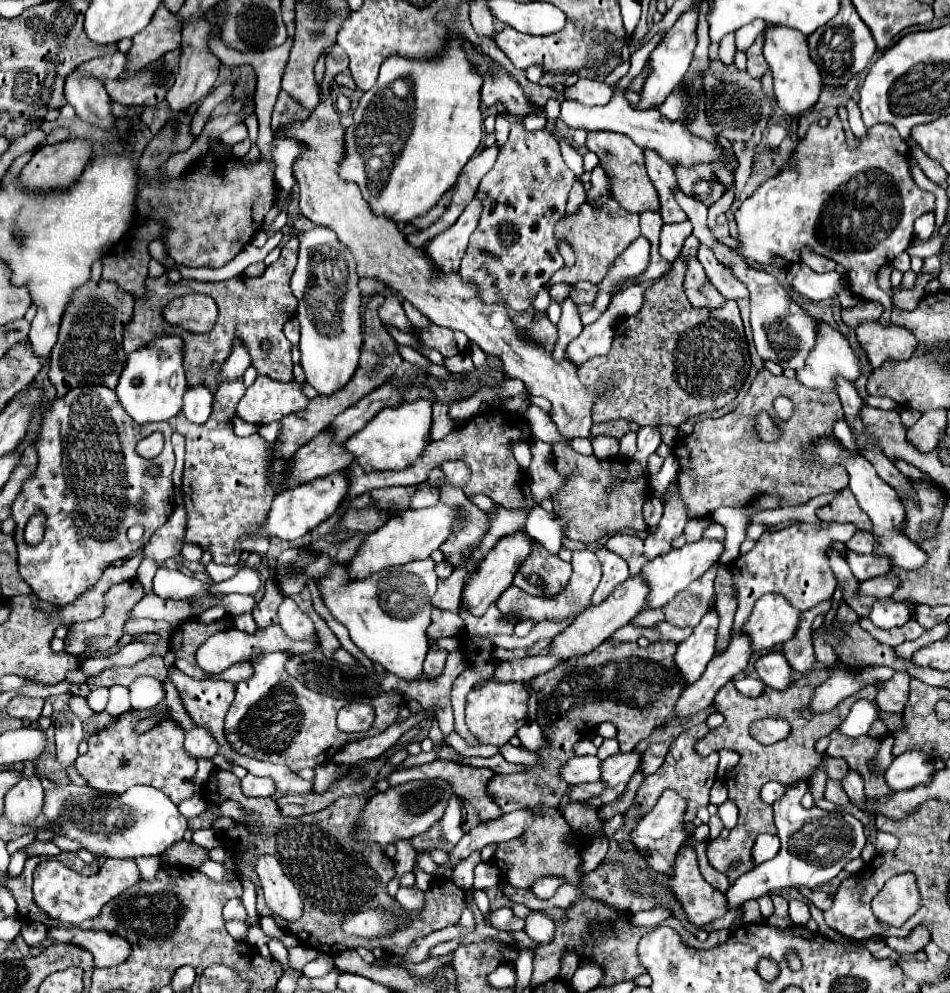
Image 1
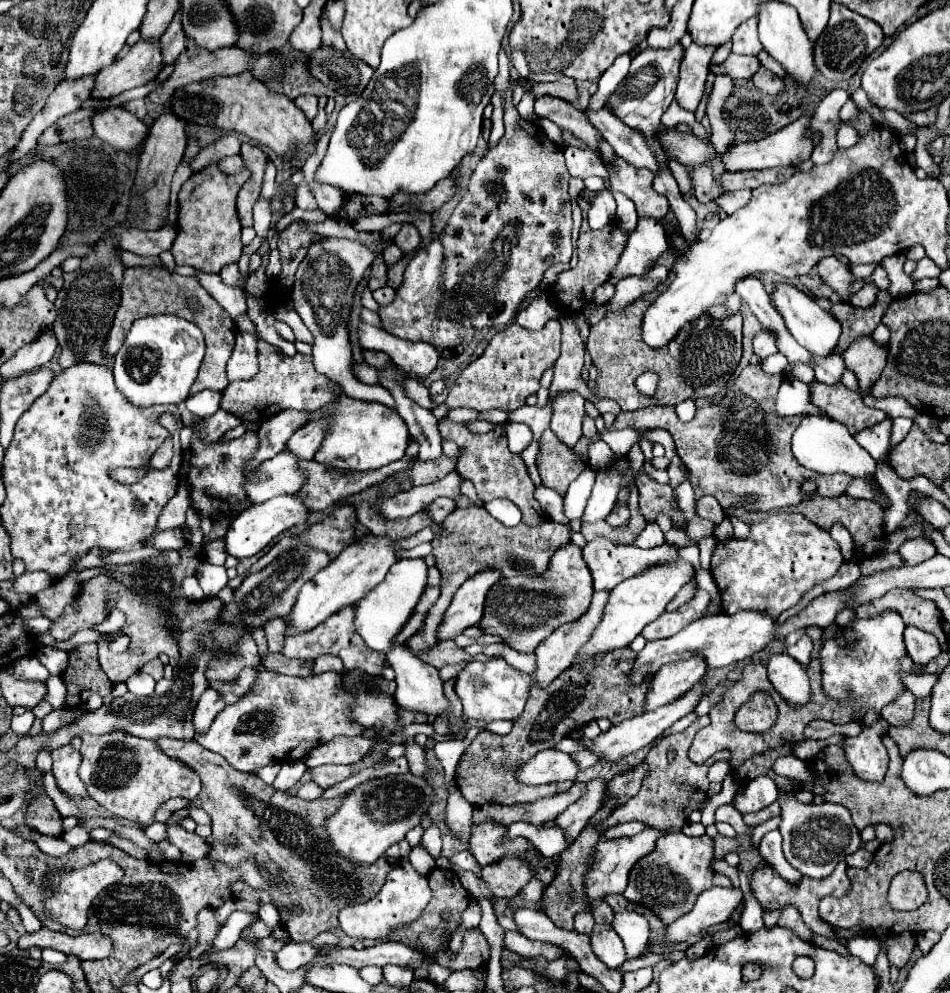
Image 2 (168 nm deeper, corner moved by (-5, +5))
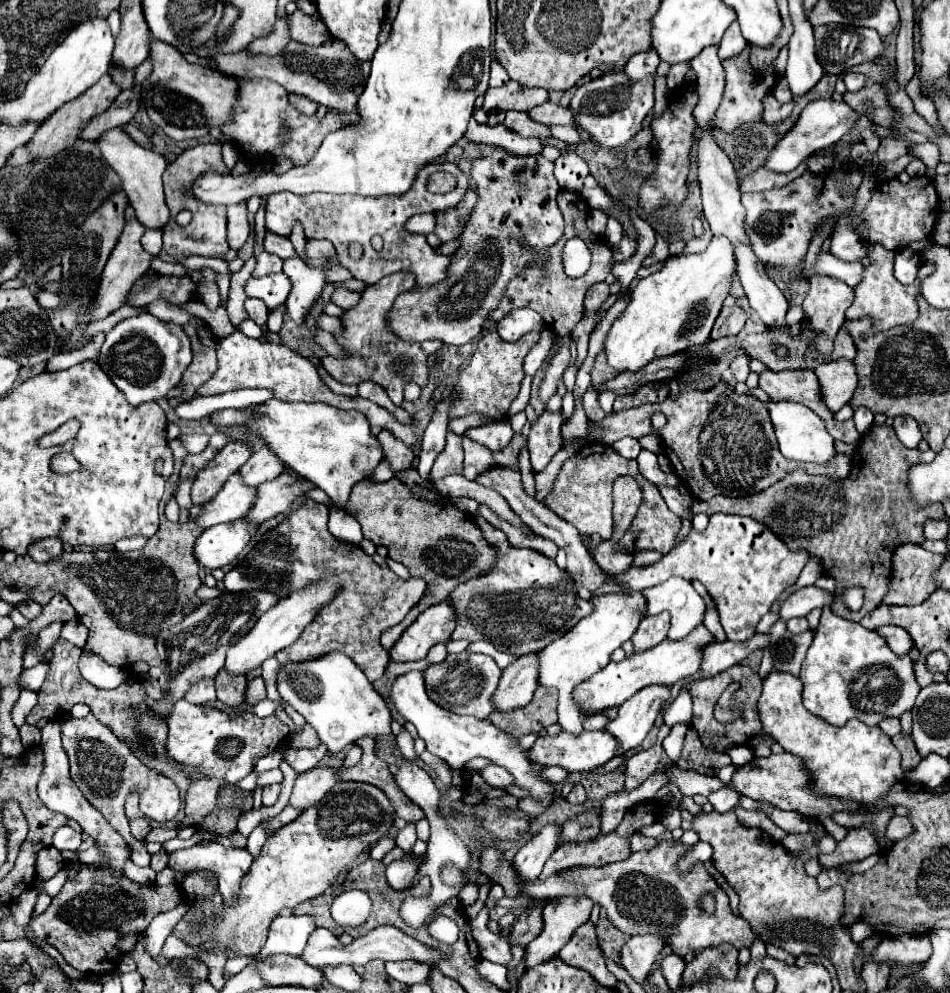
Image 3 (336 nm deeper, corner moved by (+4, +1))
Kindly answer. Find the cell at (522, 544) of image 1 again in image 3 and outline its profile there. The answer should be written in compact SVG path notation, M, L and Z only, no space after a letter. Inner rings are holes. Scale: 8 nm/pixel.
M443 600L427 608L419 620L415 620L399 638L399 642L389 650L393 662L423 660L435 644L447 642L455 630L455 606L451 600Z

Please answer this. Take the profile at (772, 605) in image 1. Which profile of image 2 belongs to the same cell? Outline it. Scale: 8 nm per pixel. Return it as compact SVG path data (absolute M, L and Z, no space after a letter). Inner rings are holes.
M738 612L734 616L728 616L728 614L702 616L670 638L648 642L634 658L630 684L640 686L648 676L654 676L662 666L678 662L678 660L688 660L690 656L704 658L708 670L730 666L734 662L750 658L754 652L758 652L770 644L774 624L776 624L776 620L772 620L764 614L756 614L756 612Z

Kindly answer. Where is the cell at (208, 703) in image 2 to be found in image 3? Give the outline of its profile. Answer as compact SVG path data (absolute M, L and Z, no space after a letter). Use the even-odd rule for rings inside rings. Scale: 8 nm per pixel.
M205 678L201 682L197 682L185 696L187 702L195 704L195 706L201 706L201 704L213 704L217 702L217 696L215 696L215 686L213 686L213 680L211 678Z

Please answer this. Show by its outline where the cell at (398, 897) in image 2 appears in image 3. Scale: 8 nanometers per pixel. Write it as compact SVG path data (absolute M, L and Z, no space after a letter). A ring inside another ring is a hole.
M407 856L403 860L393 860L387 866L387 882L393 890L411 888L415 874L417 874L417 862L411 856Z

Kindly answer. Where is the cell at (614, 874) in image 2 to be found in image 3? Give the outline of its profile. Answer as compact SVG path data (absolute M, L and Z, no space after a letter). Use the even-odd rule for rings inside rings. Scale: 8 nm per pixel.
M557 896L543 908L543 932L527 946L527 968L547 962L571 940L573 932L591 916L595 902L591 898Z

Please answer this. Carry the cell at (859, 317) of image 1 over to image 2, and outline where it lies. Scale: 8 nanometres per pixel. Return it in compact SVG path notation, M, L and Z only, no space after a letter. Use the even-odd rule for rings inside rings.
M844 302L832 304L830 314L842 326L838 346L834 348L836 354L842 354L850 346L850 342L858 340L860 336L870 336L876 330L876 326L880 324L880 318L882 318L882 310L878 310L874 306L854 308L852 304L844 304Z

